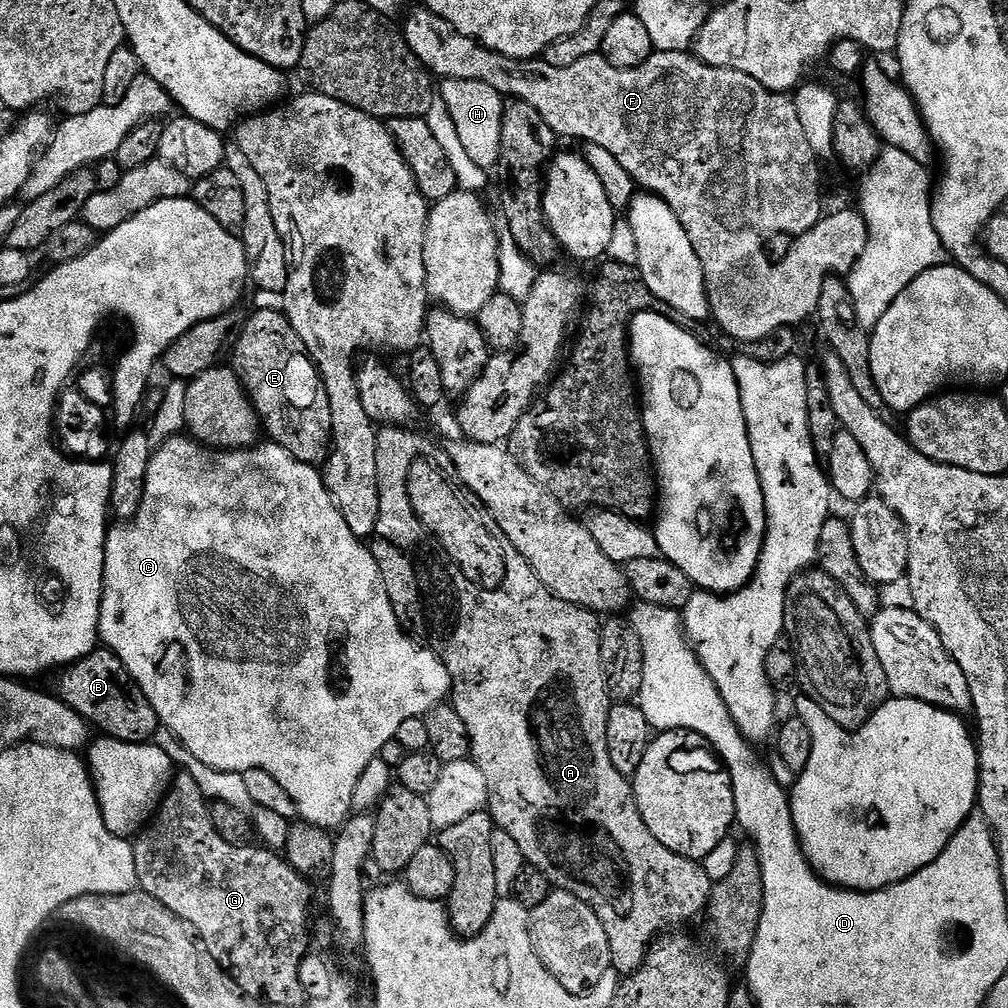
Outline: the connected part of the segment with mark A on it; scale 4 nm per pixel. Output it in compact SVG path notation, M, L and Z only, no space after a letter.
M384 426L376 433L378 526L371 537L370 547L378 562L378 570L382 574L386 594L394 606L394 614L400 619L400 623L405 629L425 628L428 631L429 641L427 640L427 643L432 651L440 657L440 661L450 674L452 679L450 703L454 710L458 710L458 714L462 717L462 722L470 734L470 746L472 747L470 759L478 766L478 770L482 770L482 778L486 778L486 786L489 791L486 808L492 814L495 827L501 832L510 834L510 838L514 838L514 842L518 842L518 850L522 850L525 861L542 874L546 874L546 878L559 891L569 892L582 898L582 902L586 902L586 906L590 906L590 910L594 910L594 914L598 914L598 922L602 922L602 930L606 930L606 938L610 938L612 967L620 973L621 977L629 976L630 973L638 970L638 966L642 966L650 945L661 933L665 930L679 929L676 928L679 924L690 923L699 912L701 915L707 909L713 883L706 876L703 863L674 854L674 850L662 846L662 842L658 842L658 838L654 838L654 834L650 834L636 805L636 793L632 790L629 777L618 774L618 770L614 770L614 762L610 762L610 750L606 746L606 722L608 721L610 697L600 653L602 624L597 613L588 608L574 606L570 602L562 602L562 598L558 598L550 590L546 590L546 586L542 586L538 574L534 574L530 562L526 562L526 558L522 558L522 554L518 554L518 550L511 547L506 552L506 563L502 568L504 581L501 582L500 588L471 584L464 577L464 573L452 563L452 559L444 555L443 551L437 550L435 547L432 547L433 549L420 548L423 546L424 540L426 541L426 533L420 527L420 519L414 514L408 501L408 475L412 461L416 459L418 452L417 449L408 448L408 444L412 444L416 440L415 434L408 431L412 430L405 430L400 426Z

